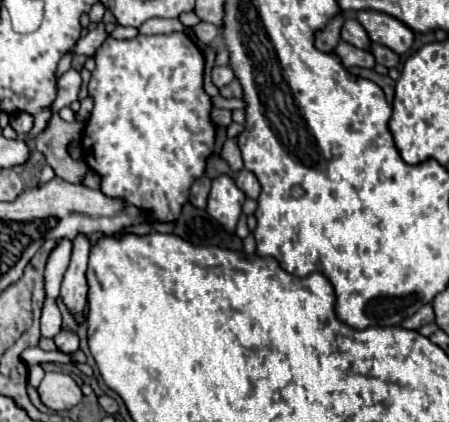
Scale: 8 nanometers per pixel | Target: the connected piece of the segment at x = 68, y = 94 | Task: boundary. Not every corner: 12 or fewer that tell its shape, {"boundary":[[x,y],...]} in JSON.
{"boundary":[[69,68],[57,80],[53,112],[77,100],[81,74]]}

